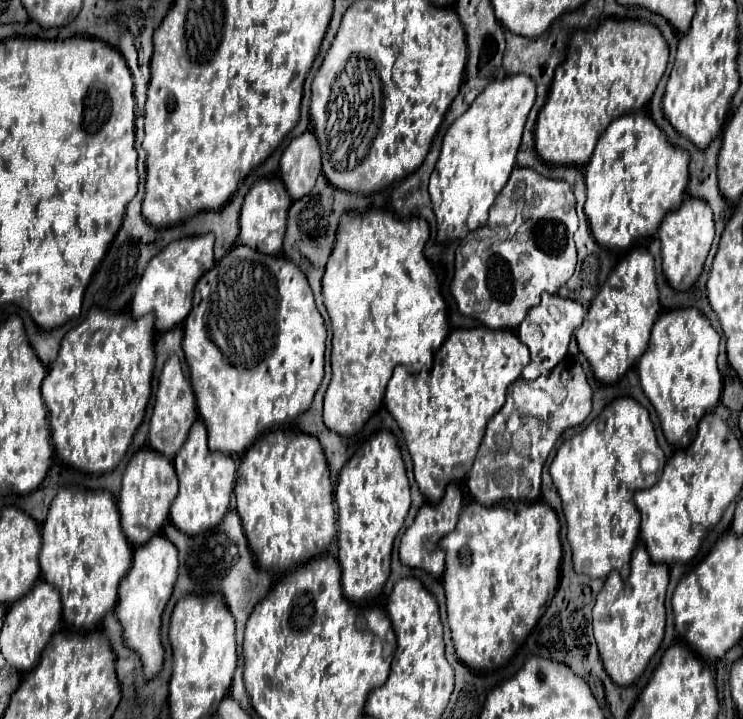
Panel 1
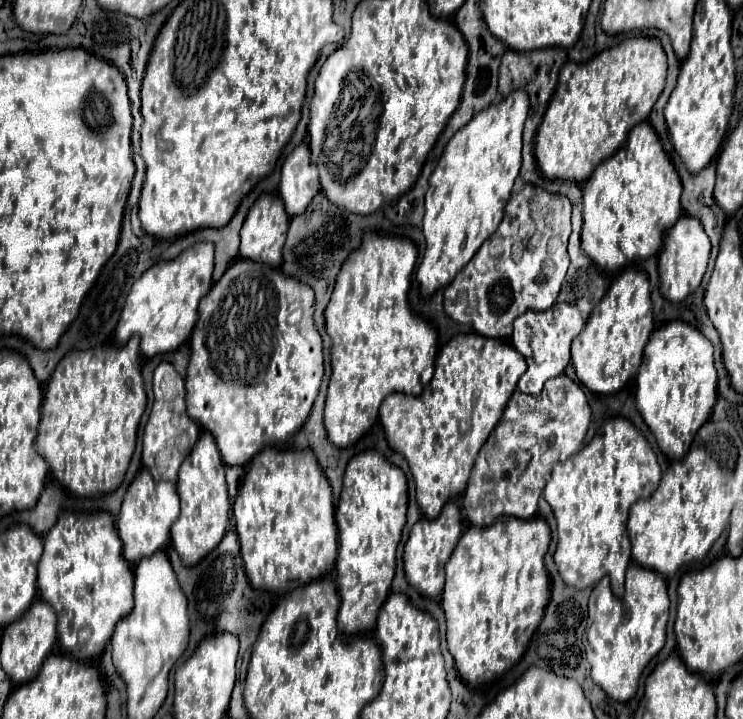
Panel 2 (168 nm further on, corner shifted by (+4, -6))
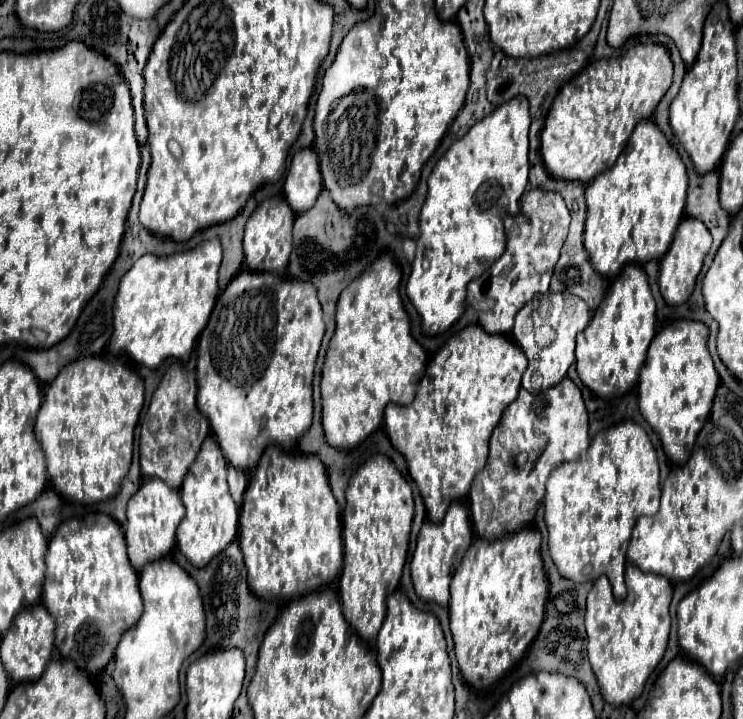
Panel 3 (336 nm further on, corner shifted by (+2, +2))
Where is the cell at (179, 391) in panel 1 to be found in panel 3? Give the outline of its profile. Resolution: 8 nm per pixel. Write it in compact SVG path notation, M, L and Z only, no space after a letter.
M173 363L167 367L157 391L153 393L149 411L141 423L141 443L139 443L139 459L141 473L145 477L157 477L165 481L169 487L179 489L181 481L199 453L203 439L209 435L209 421L195 405L195 373L189 371L181 363Z

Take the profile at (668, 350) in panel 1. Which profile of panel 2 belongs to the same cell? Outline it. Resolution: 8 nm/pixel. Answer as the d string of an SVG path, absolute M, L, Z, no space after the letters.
M671 321L655 329L635 381L637 409L655 435L659 449L669 459L683 459L697 429L709 419L717 401L717 371L711 341L703 337L699 329L683 321Z

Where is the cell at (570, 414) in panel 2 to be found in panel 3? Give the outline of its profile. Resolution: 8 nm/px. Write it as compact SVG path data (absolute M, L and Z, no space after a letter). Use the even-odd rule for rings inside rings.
M569 377L541 393L521 389L493 431L487 465L475 475L469 493L475 533L487 541L495 541L497 537L529 527L543 501L549 473L559 463L581 457L589 443L587 409L579 387ZM523 455L527 463L523 463Z

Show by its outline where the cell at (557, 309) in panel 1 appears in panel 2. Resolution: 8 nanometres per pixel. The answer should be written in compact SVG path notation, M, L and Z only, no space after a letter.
M555 303L551 309L547 309L543 313L523 313L521 317L515 319L511 343L527 361L527 371L519 379L521 393L539 395L549 377L557 377L565 371L569 357L571 357L569 355L571 341L573 341L573 337L577 337L581 333L583 325L585 325L585 321L583 321L579 309L575 309L575 305L567 305L567 303Z

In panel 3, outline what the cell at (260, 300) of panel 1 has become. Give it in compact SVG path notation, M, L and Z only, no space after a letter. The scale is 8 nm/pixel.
M243 271L221 293L221 297L217 299L217 305L213 309L213 315L211 315L207 327L203 329L203 333L199 337L199 345L197 345L197 385L199 385L197 409L201 409L201 413L205 413L205 417L209 419L209 423L213 427L213 433L215 433L219 445L221 445L221 451L225 453L227 461L233 467L237 467L237 469L253 469L267 445L271 445L271 443L281 445L281 447L295 445L303 437L305 429L309 429L311 417L313 417L311 381L313 381L315 359L317 359L317 353L319 353L319 347L321 347L323 333L325 333L325 325L323 325L323 315L321 315L321 305L319 305L319 299L317 299L317 291L307 281L287 279L287 277L279 277L279 275L273 275L273 273Z

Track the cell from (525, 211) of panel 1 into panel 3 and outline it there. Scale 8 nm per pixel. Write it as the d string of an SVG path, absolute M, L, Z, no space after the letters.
M529 189L521 199L521 211L515 221L519 225L519 235L509 239L505 253L491 269L469 283L467 303L477 309L479 323L487 333L507 335L513 329L513 319L519 309L533 297L549 291L549 281L567 237L571 215L559 193Z

